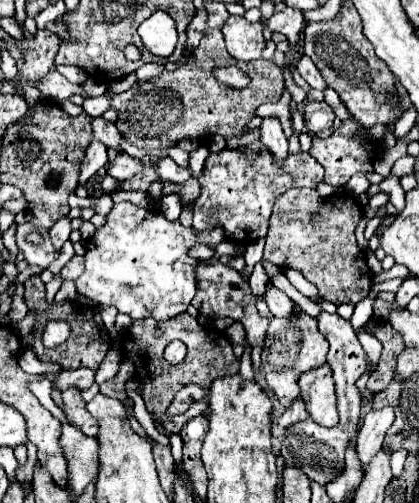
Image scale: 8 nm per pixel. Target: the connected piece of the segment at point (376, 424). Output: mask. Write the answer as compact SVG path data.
M382 408L378 412L368 412L364 416L364 422L356 440L356 452L362 468L366 468L366 464L370 464L370 460L380 452L382 440L386 436L386 430L392 426L392 422L394 422L392 408Z

